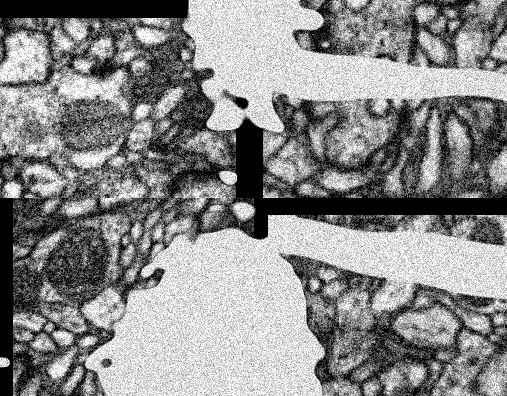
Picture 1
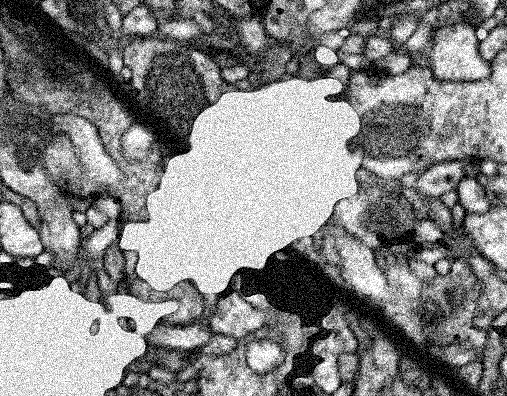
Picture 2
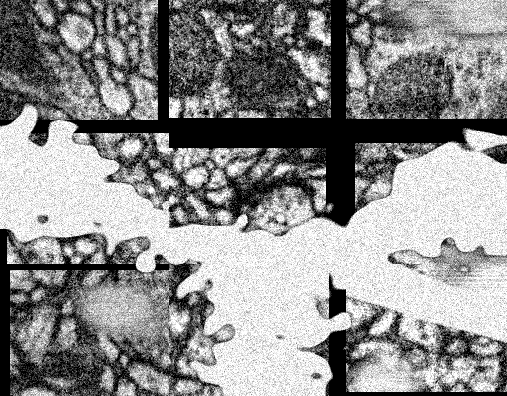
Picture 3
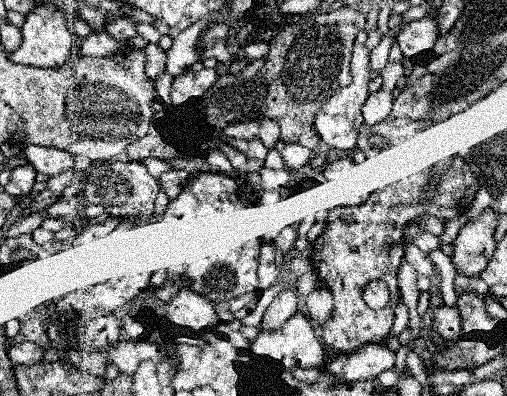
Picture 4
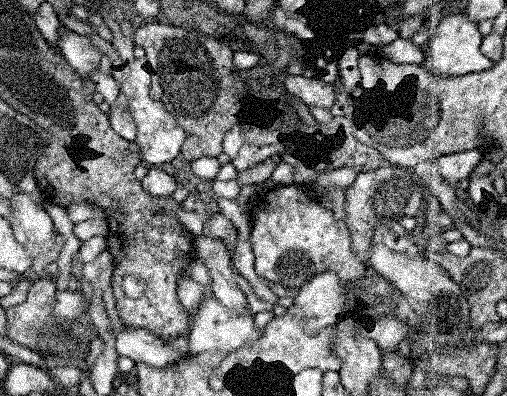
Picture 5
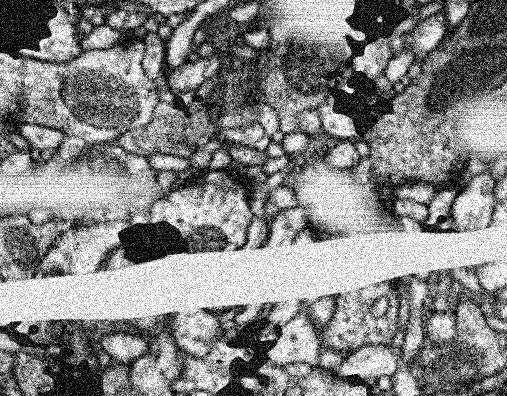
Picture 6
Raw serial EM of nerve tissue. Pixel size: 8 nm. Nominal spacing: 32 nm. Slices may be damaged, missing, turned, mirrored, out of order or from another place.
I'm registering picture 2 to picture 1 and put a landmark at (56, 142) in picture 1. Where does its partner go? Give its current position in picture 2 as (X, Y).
(425, 144)

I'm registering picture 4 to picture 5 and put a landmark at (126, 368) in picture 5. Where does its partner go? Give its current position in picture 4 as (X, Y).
(385, 381)

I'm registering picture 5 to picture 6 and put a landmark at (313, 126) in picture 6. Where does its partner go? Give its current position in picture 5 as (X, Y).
(187, 151)

